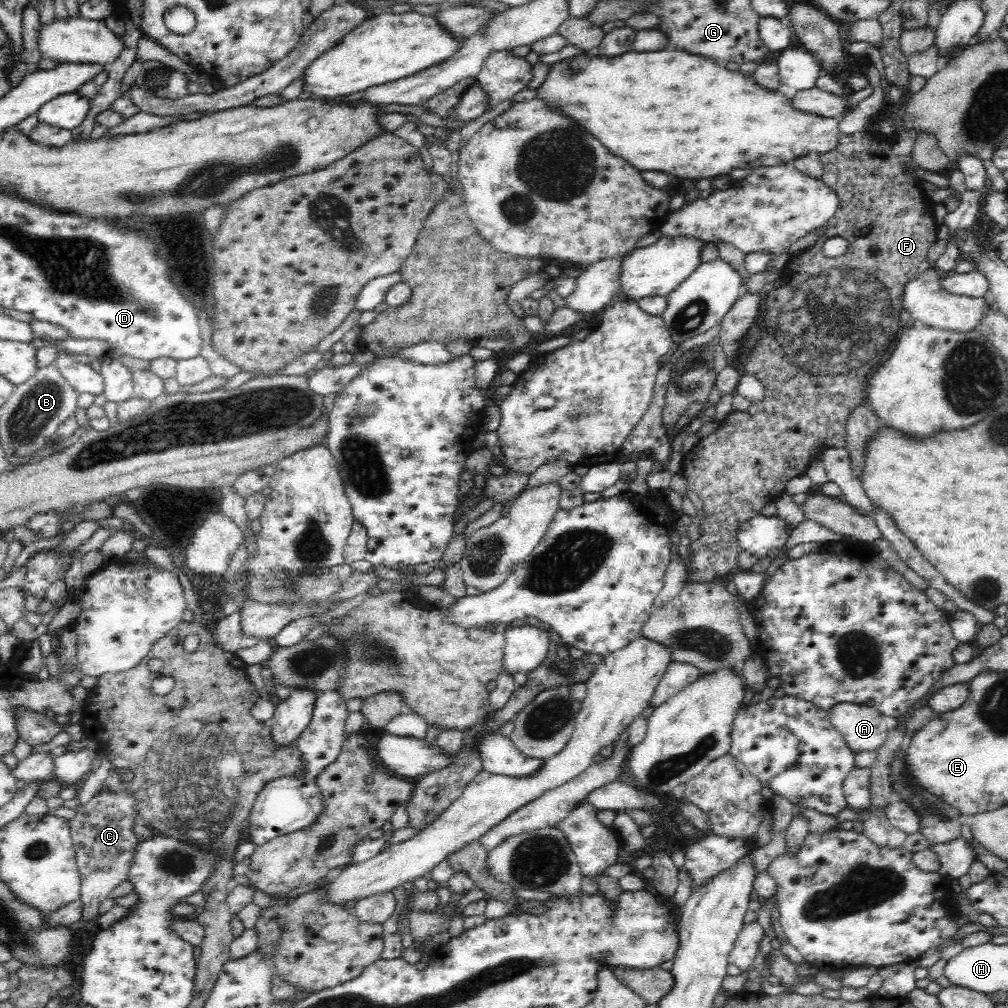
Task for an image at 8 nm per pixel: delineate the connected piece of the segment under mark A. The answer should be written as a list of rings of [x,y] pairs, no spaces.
[[[841,703],[829,710],[831,722],[854,752],[876,750],[886,742],[891,722],[867,705]]]

